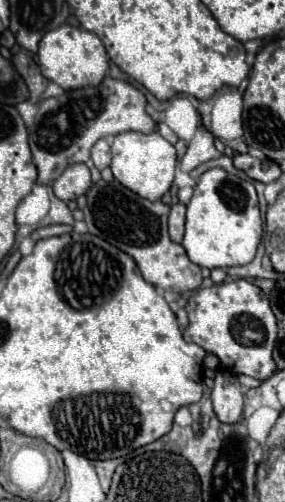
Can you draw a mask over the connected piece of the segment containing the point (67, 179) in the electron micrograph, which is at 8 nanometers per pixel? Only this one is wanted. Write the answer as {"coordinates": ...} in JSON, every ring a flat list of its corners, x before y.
{"coordinates":[[72,164,60,174,60,178,52,184,52,188,60,200,68,202,68,200,76,200,78,196,86,194,90,184,92,184,92,180,90,180,88,166,86,164]]}

